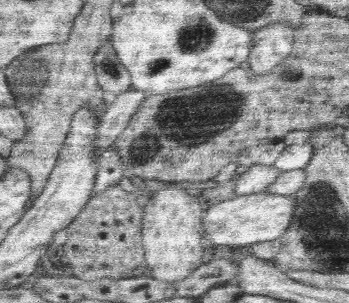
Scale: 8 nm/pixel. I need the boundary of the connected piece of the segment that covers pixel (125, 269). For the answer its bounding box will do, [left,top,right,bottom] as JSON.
[64,185,144,280]

